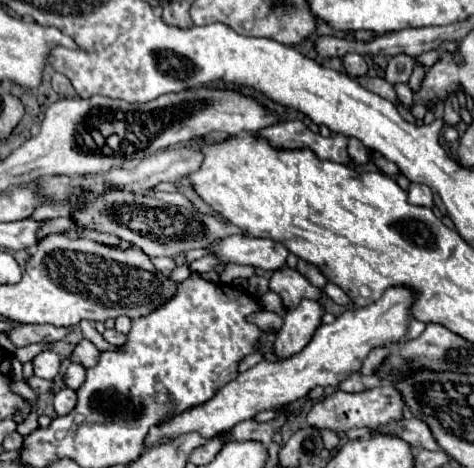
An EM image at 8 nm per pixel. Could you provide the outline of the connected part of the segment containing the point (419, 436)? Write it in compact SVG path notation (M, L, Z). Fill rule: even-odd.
M413 418L413 420L399 420L399 422L391 422L387 426L377 428L383 434L395 434L401 436L405 442L409 442L413 448L425 448L425 450L439 450L439 444L435 440L435 436L431 436L431 430L427 428L427 424L423 424L423 420Z

